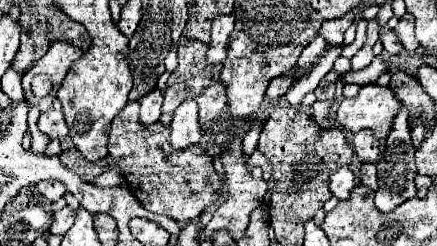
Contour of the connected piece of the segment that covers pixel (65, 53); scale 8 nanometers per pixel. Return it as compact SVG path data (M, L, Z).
M53 42L51 48L47 50L47 54L35 62L35 66L23 76L23 90L25 90L25 100L31 104L31 106L37 106L37 102L41 100L39 96L33 94L33 78L35 76L47 76L51 80L51 96L55 96L55 92L59 90L63 78L67 76L71 64L81 56L83 52L79 48L75 48L73 44L69 42Z

